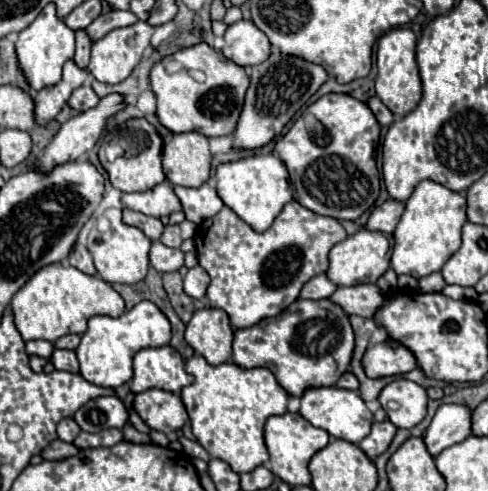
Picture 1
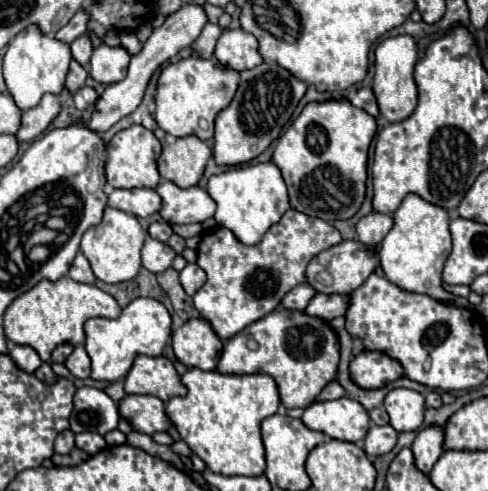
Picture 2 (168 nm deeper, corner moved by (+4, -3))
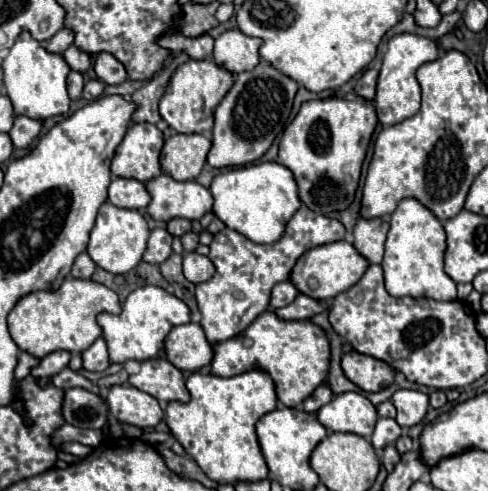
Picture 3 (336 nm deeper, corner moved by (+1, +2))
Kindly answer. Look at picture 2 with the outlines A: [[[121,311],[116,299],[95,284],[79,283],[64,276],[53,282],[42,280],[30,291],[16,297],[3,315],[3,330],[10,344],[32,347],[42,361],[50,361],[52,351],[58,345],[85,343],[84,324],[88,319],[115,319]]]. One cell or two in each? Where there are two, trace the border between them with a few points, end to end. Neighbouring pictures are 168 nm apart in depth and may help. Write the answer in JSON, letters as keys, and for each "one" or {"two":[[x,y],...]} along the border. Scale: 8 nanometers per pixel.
{"A":"one"}

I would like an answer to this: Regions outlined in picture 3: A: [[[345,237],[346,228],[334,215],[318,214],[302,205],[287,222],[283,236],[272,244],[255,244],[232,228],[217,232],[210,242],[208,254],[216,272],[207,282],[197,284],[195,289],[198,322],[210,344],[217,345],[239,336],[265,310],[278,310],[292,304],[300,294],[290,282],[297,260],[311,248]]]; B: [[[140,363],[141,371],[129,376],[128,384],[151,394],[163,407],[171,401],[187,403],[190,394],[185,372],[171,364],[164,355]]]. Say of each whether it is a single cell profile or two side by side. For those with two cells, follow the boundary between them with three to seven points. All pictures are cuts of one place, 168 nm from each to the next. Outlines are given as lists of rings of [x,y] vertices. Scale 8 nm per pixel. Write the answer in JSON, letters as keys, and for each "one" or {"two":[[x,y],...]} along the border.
{"A":{"two":[[289,281],[281,281],[270,291],[270,308]]},"B":"one"}

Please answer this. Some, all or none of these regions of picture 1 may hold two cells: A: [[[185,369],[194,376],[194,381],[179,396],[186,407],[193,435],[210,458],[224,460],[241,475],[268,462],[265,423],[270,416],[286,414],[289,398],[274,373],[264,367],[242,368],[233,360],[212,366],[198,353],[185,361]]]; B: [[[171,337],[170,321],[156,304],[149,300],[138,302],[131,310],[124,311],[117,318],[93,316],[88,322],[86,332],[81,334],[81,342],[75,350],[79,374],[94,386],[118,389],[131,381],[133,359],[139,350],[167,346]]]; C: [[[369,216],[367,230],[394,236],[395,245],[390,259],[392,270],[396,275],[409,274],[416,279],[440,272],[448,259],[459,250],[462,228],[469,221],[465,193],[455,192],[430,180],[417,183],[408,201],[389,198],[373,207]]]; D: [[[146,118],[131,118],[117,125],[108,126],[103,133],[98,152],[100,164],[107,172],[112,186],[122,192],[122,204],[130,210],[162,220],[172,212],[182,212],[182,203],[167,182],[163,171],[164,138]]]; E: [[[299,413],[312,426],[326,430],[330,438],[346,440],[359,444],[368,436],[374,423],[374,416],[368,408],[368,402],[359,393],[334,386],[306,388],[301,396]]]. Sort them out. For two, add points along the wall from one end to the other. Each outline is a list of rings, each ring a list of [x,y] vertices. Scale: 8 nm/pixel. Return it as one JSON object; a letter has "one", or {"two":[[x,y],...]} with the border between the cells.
{"A":"one","B":"one","C":{"two":[[404,202],[403,212],[393,229],[393,233]]},"D":{"two":[[166,182],[158,183],[142,191],[122,193]]},"E":"one"}

